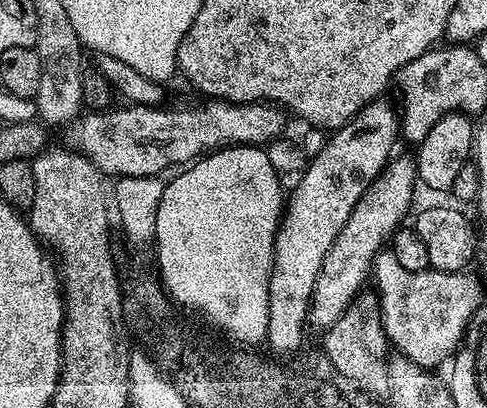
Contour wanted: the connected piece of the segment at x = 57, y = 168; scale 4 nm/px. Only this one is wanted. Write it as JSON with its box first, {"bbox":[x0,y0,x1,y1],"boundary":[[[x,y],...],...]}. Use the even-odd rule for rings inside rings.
{"bbox":[29,146,113,251],"boundary":[[[48,146],[30,160],[35,182],[33,205],[29,208],[31,230],[44,244],[52,243],[58,251],[113,251],[107,232],[109,191],[103,188],[104,176],[88,161],[86,155],[70,146]]]}

